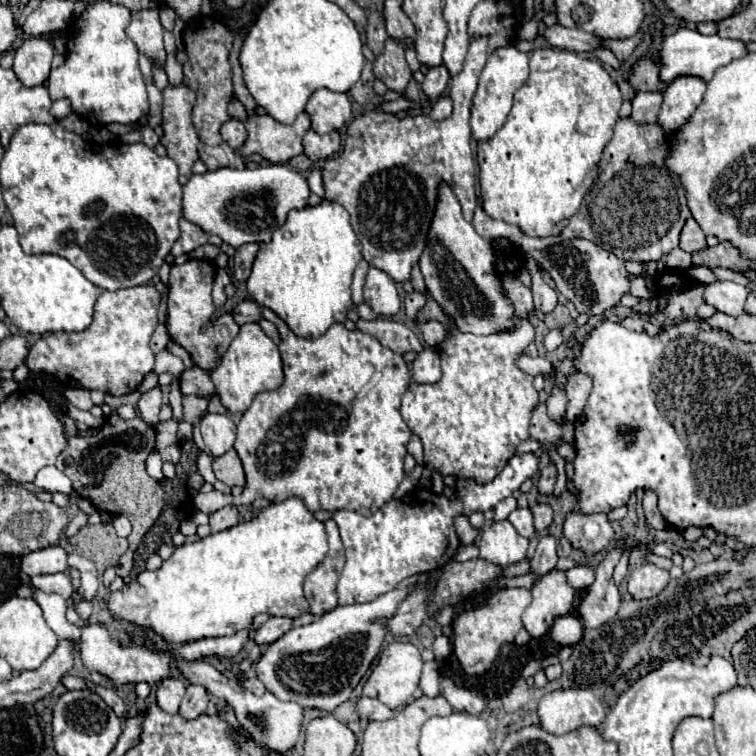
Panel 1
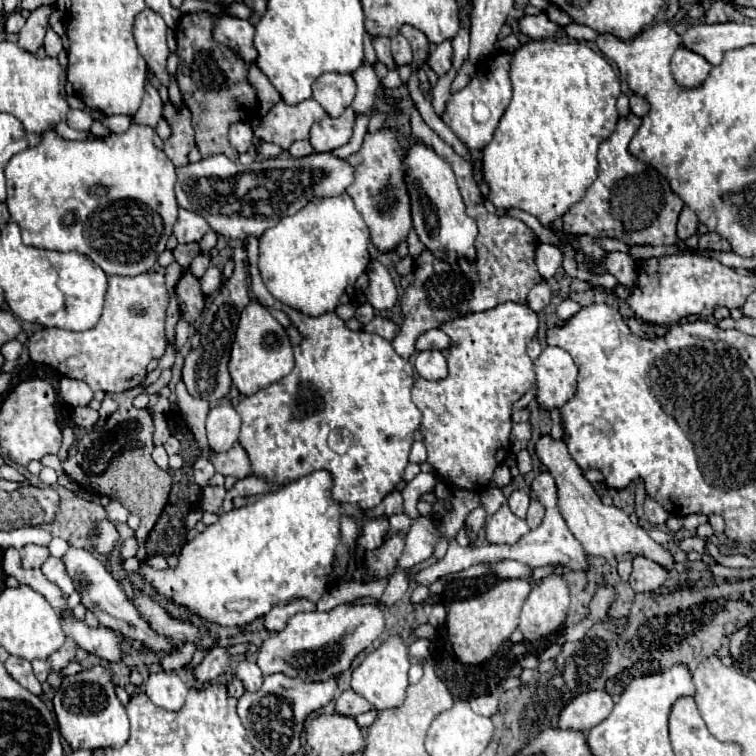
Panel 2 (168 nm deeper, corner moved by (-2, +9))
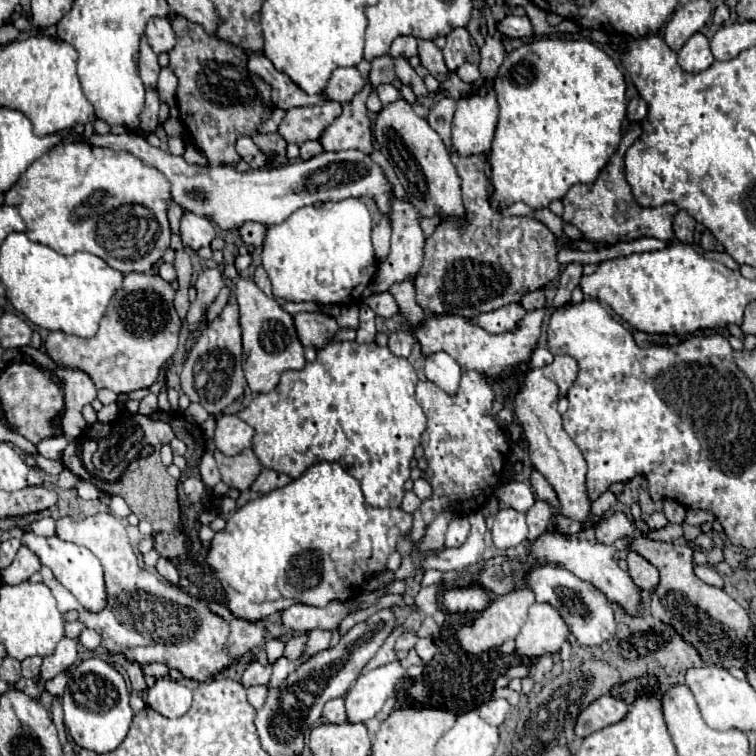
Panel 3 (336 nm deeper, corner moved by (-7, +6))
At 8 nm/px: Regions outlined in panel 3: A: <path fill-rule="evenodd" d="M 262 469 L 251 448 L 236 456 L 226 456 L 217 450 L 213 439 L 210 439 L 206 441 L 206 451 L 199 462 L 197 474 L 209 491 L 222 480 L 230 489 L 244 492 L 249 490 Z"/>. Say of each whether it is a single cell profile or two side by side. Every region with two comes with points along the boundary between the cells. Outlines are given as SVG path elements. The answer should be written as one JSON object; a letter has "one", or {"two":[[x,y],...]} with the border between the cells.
{"A":{"two":[[206,450],[213,455],[221,479]]}}

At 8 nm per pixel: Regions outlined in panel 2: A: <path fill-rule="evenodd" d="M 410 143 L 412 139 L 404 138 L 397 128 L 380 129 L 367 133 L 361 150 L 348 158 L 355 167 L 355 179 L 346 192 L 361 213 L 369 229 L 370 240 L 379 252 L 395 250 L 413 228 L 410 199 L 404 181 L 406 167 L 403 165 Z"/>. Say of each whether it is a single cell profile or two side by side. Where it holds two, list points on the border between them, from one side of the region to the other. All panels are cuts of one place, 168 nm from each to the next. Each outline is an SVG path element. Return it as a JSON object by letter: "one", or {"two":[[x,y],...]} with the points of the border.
{"A":"one"}

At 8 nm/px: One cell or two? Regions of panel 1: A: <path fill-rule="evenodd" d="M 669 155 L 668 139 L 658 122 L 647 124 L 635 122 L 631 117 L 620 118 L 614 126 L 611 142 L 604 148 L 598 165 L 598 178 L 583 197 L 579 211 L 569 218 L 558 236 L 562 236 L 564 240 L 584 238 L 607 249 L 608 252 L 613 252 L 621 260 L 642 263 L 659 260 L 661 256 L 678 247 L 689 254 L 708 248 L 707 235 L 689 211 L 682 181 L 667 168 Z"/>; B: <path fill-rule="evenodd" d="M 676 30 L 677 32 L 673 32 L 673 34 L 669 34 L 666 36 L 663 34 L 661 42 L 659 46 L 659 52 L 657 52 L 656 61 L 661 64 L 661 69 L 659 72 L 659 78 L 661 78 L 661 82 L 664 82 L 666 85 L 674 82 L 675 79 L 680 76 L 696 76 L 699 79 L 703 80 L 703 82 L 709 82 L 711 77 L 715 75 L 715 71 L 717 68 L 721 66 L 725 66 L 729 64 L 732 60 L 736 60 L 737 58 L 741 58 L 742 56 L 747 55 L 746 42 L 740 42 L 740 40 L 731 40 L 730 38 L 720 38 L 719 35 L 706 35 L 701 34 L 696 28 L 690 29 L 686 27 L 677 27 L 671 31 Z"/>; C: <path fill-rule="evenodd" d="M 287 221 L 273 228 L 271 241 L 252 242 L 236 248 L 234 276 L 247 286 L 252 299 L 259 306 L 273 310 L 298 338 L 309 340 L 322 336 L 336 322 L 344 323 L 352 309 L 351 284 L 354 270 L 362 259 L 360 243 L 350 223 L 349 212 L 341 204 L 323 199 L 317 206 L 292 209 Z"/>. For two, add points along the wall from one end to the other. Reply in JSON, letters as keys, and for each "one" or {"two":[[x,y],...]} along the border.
{"A":{"two":[[691,217],[685,221],[680,230],[680,246]]},"B":"one","C":{"two":[[260,243],[252,263],[245,282]]}}

